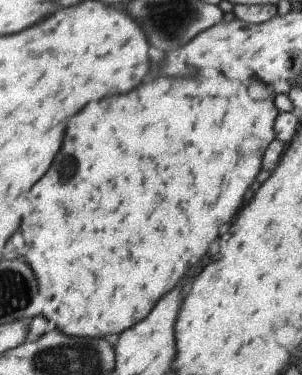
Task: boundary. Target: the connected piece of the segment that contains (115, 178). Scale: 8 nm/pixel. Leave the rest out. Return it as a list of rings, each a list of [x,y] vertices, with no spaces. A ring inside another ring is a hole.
[[[162,76],[146,84],[142,80],[126,94],[112,94],[86,104],[68,120],[58,160],[52,160],[50,170],[28,192],[30,210],[20,224],[22,238],[28,244],[24,260],[38,278],[44,298],[42,316],[64,334],[102,338],[120,334],[142,320],[162,292],[172,290],[188,268],[206,254],[210,242],[218,236],[218,228],[240,210],[244,192],[260,170],[262,150],[274,138],[272,120],[276,110],[272,98],[268,100],[268,112],[252,114],[254,120],[246,120],[254,124],[232,126],[230,114],[224,114],[224,98],[216,104],[216,96],[212,100],[202,96],[208,102],[208,106],[202,102],[204,110],[174,104],[176,100],[188,102],[194,94],[192,76]]]

